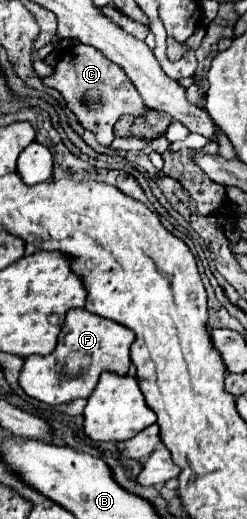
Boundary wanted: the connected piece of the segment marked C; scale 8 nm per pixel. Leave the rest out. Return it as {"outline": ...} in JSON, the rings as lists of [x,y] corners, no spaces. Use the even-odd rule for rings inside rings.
{"outline":[[[75,44],[67,50],[63,50],[59,62],[55,64],[55,70],[51,76],[43,78],[43,84],[49,88],[59,90],[63,100],[67,104],[83,104],[83,128],[95,134],[97,142],[103,146],[109,146],[113,142],[113,126],[115,122],[129,114],[129,116],[145,116],[147,106],[143,104],[143,98],[131,84],[131,80],[125,76],[125,72],[115,66],[111,60],[107,60],[101,52],[87,44]],[[87,100],[101,100],[101,102],[83,102]]]}

